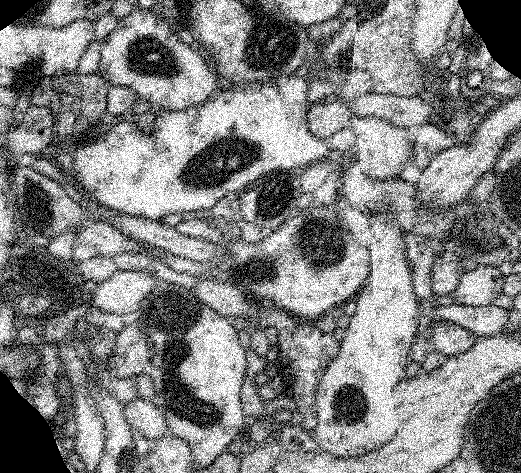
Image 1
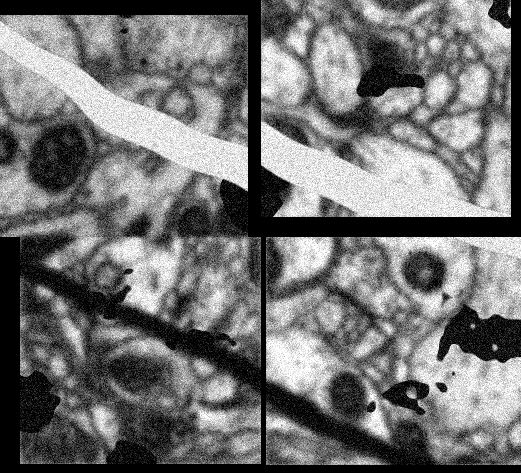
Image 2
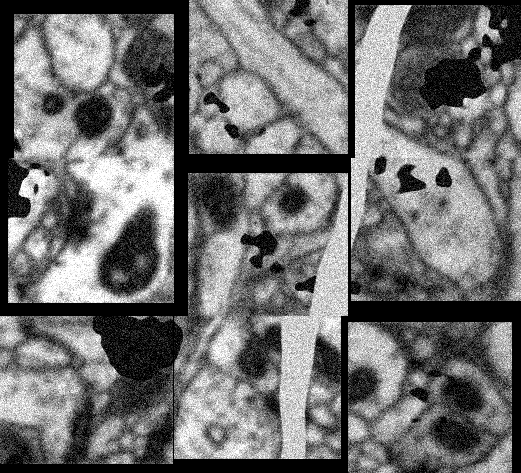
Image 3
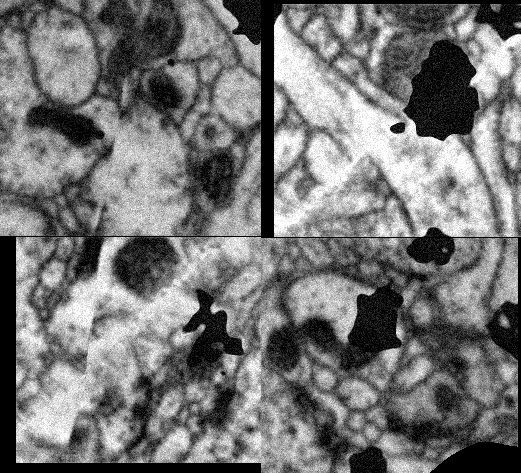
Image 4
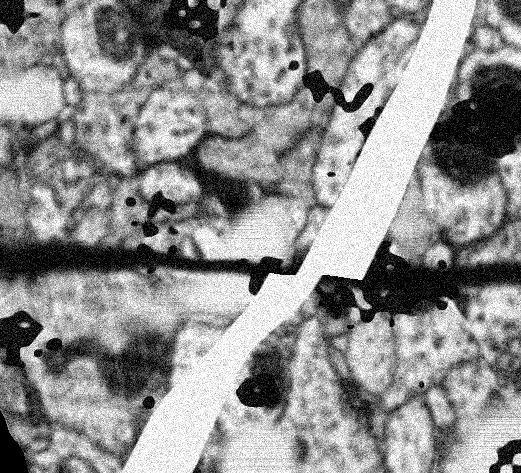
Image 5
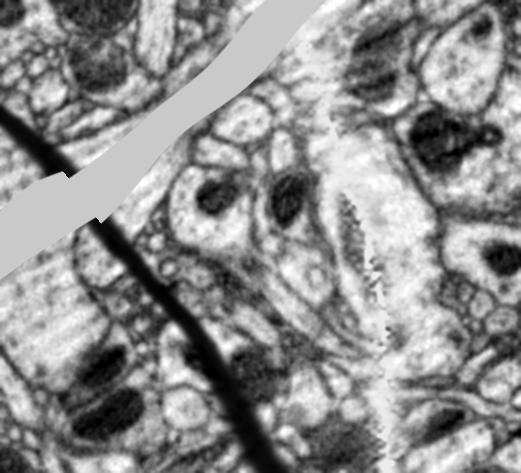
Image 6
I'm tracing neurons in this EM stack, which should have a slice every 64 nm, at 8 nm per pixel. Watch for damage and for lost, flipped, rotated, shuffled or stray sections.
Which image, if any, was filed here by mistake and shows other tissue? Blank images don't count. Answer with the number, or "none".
5

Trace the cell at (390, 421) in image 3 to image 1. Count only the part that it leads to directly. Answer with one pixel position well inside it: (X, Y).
(170, 460)

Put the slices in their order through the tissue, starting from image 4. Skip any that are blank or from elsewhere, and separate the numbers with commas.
4, 3, 6, 1, 2

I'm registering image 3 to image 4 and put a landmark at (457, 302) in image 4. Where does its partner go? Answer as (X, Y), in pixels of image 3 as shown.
(464, 336)

